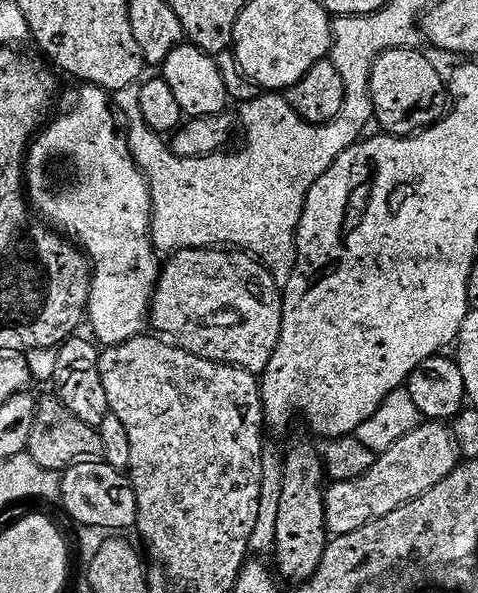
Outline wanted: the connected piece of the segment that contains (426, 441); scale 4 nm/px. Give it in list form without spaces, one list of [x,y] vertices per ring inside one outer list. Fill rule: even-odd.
[[[439,421],[421,423],[406,439],[398,439],[394,447],[377,456],[374,467],[366,475],[349,481],[338,481],[327,486],[324,494],[326,523],[332,537],[350,535],[371,521],[390,515],[398,507],[418,499],[430,491],[446,475],[456,470],[458,464],[458,442],[449,426]]]

